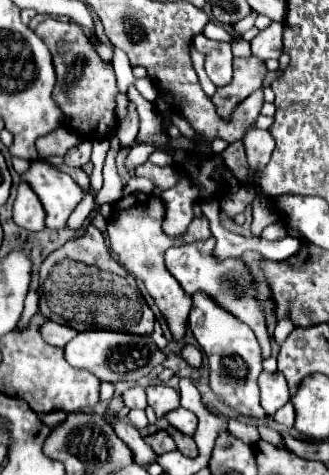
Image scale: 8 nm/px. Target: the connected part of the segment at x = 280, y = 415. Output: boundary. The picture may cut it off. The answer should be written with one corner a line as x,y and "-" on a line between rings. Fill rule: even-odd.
286,403
282,409
278,409
274,415
274,421
284,425
284,427
292,427
294,425
294,407
290,403

